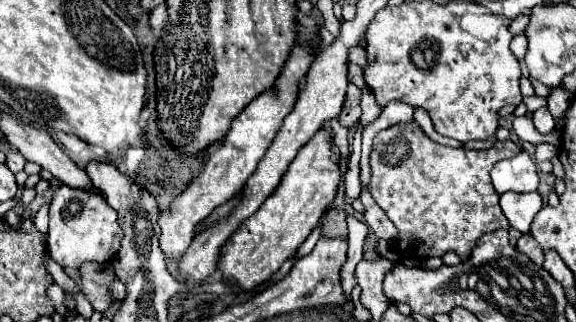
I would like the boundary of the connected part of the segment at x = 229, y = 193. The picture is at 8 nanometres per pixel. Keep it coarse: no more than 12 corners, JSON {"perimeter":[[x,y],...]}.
{"perimeter":[[295,47],[277,91],[257,95],[161,211],[181,259],[195,227],[233,199],[295,105],[313,53]]}

